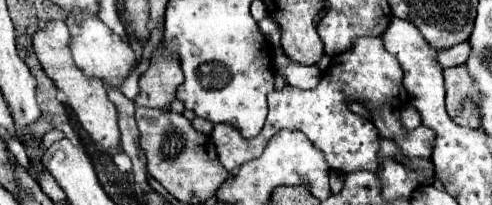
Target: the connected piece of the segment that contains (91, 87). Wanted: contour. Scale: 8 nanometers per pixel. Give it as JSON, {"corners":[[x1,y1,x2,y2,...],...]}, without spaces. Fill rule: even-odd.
{"corners":[[64,21,50,23,50,25,46,25,44,29,40,29,34,35,34,51,36,51,36,57,38,57,40,65,42,65,42,69,54,81,54,85,66,95,66,103,74,111,74,115,78,117,82,129,102,149,106,149,106,151,108,149,118,149,120,147,120,129,118,129,116,107,108,99,104,83,98,81,98,79,86,77,84,71,76,67,68,43,70,43,70,31,68,31,68,27,66,27]]}

